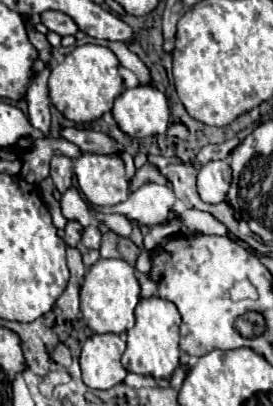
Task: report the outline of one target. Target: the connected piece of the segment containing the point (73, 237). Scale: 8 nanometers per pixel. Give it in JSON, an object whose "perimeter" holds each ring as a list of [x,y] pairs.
{"perimeter":[[[67,222],[67,226],[65,226],[65,244],[67,246],[71,246],[71,248],[75,248],[79,242],[81,242],[81,232],[83,232],[83,226],[79,224],[79,222]]]}

